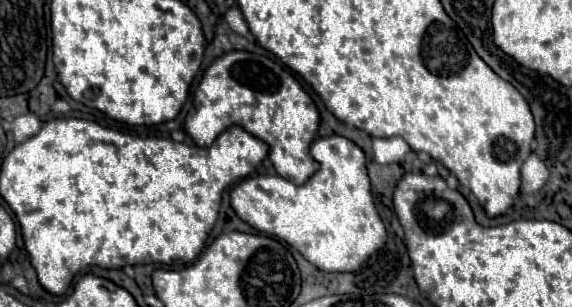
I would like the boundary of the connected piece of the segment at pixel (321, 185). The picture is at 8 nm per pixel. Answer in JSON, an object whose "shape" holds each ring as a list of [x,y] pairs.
{"shape":[[[340,135],[316,139],[312,153],[314,161],[320,167],[304,185],[294,185],[286,179],[280,179],[278,175],[248,177],[230,191],[230,205],[242,221],[266,235],[286,241],[320,271],[356,271],[372,253],[376,253],[386,243],[386,229],[370,193],[364,153],[356,143]]]}

